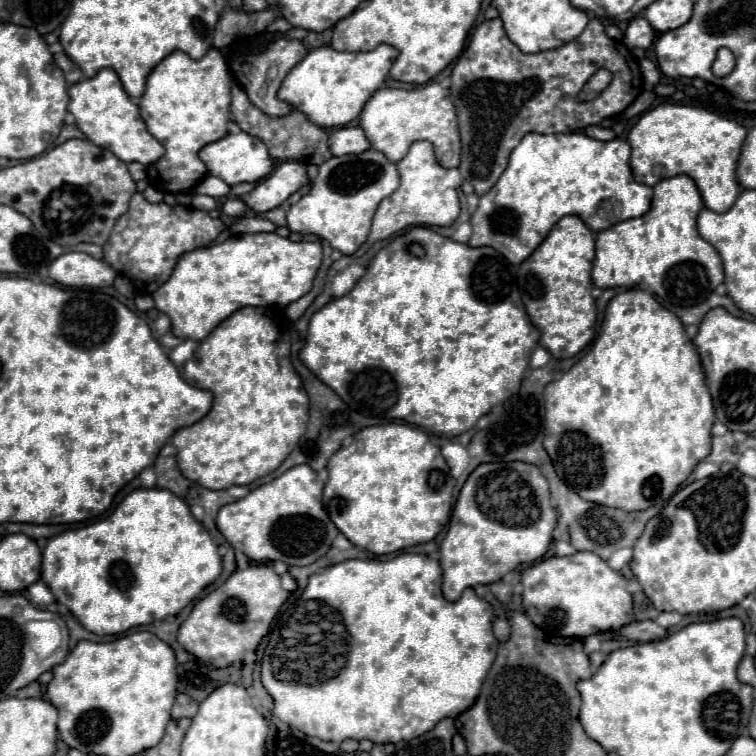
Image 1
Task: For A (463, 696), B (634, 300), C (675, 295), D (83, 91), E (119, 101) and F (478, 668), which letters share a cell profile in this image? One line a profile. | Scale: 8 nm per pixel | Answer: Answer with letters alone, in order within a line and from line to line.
A F
B
C
D E

